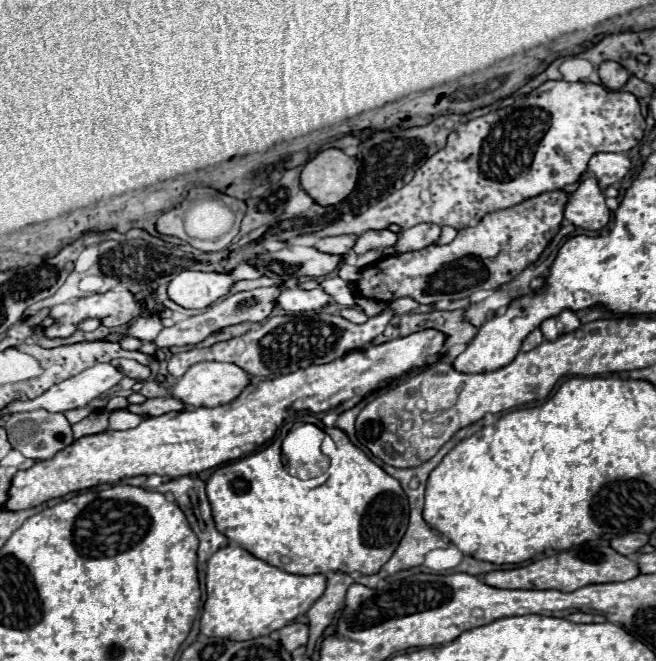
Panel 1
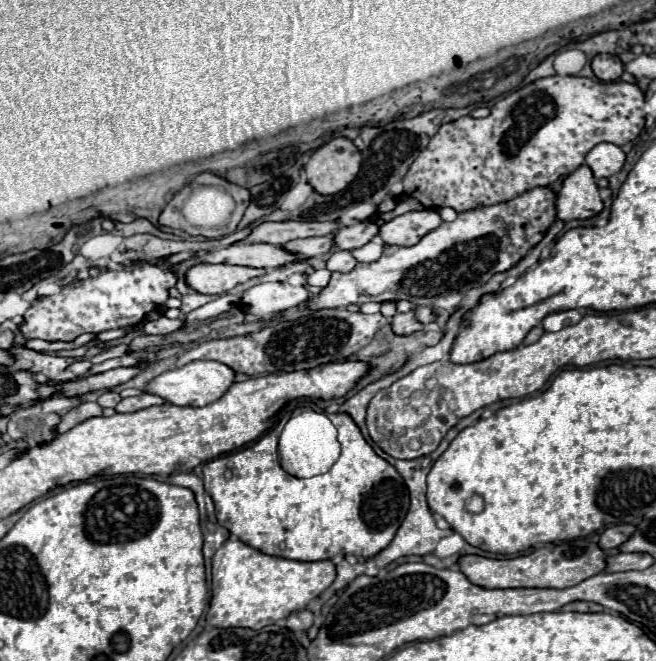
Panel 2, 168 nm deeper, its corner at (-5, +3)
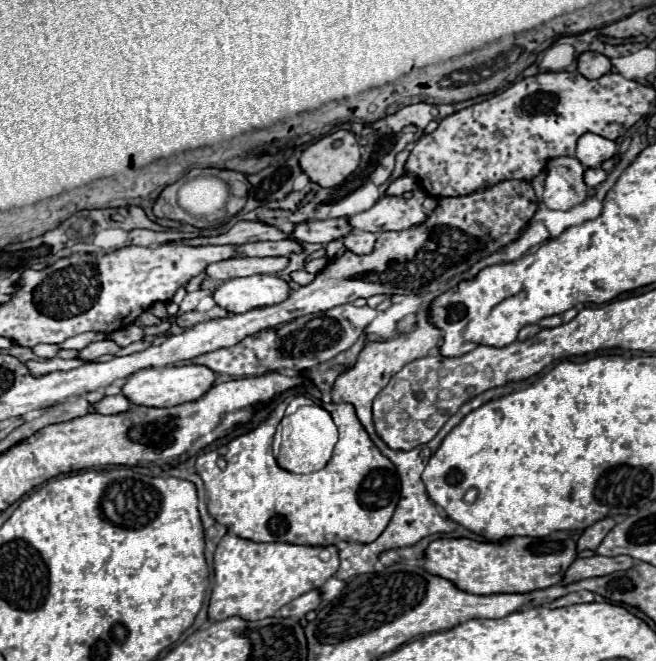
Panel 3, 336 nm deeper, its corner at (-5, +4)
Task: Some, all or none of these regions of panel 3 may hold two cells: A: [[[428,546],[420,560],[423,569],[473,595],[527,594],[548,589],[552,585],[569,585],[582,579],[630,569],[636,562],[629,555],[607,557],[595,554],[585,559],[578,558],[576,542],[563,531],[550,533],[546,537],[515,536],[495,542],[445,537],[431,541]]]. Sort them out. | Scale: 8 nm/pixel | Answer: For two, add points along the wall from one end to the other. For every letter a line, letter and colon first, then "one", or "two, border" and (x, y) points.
A: two, border (577, 558), (566, 568), (560, 583)

